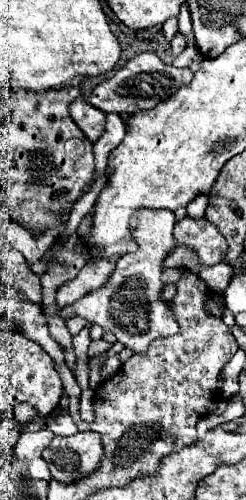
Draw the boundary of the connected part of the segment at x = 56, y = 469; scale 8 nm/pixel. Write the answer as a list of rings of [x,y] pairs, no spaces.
[[[91,430],[77,432],[73,436],[53,436],[41,456],[47,462],[51,476],[69,484],[99,468],[103,458],[101,436]]]

